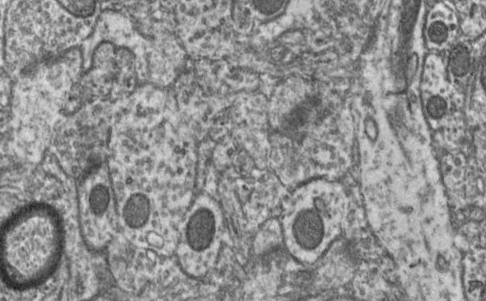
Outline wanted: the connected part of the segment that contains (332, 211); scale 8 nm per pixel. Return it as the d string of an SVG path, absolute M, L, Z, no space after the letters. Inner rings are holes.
M311 177L291 190L290 208L280 217L283 230L283 249L305 265L316 263L330 244L342 236L347 226L349 195L337 179Z

